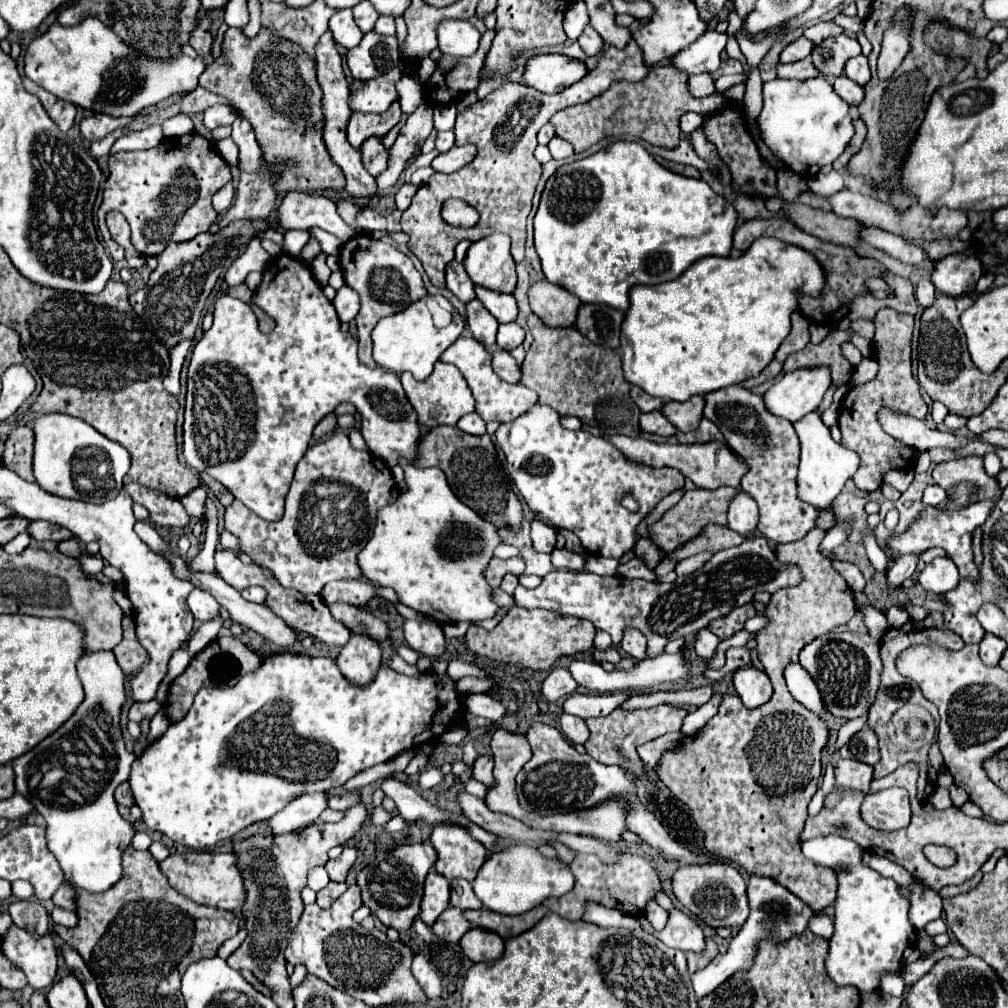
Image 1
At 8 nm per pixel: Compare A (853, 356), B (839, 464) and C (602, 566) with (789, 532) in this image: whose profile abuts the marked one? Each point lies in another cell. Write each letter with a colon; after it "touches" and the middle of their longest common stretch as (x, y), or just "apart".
A: apart
B: touches (797, 471)
C: apart

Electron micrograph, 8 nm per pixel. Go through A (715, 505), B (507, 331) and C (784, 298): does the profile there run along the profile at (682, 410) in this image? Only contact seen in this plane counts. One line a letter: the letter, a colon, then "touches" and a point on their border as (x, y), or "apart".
A: apart
B: apart
C: touches (684, 400)

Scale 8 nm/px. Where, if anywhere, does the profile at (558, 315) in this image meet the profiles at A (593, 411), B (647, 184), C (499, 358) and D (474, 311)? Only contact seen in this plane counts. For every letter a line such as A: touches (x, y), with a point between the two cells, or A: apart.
A: touches (550, 326)
B: touches (564, 288)
C: apart
D: apart

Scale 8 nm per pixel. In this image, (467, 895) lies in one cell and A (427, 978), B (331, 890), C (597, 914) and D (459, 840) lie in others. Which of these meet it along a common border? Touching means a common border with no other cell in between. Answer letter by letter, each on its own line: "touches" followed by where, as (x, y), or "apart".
A: apart
B: apart
C: apart
D: touches (462, 878)

